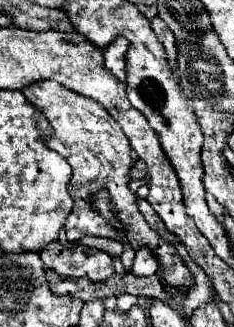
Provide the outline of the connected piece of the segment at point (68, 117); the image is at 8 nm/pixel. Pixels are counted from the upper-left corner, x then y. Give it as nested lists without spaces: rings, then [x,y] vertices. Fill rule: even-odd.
[[[56,81],[28,85],[26,89],[22,89],[22,93],[26,95],[26,99],[32,101],[32,105],[36,105],[44,113],[44,117],[54,127],[56,133],[52,135],[52,139],[48,139],[48,145],[54,151],[58,151],[62,157],[66,157],[68,163],[72,165],[72,183],[68,187],[70,187],[70,195],[74,197],[74,209],[68,215],[66,225],[64,225],[68,241],[78,241],[84,235],[120,241],[120,233],[122,233],[124,237],[128,237],[128,243],[134,251],[148,247],[156,255],[158,263],[162,265],[162,283],[164,285],[186,293],[188,287],[194,285],[194,277],[182,263],[180,255],[176,253],[176,247],[166,243],[146,223],[146,219],[138,211],[138,203],[136,203],[138,197],[128,187],[130,171],[138,157],[134,155],[130,141],[124,135],[122,127],[110,117],[110,113],[104,107],[100,107],[100,103],[96,103],[88,97],[82,97],[82,95],[76,95],[74,91],[68,91],[66,87],[60,87],[60,83],[56,83]],[[102,189],[108,191],[112,211],[116,213],[116,219],[122,227],[114,227],[112,223],[104,221],[104,217],[100,217],[100,213],[96,213],[94,209],[86,209],[86,211],[80,209],[80,207],[90,207],[92,197]]]

